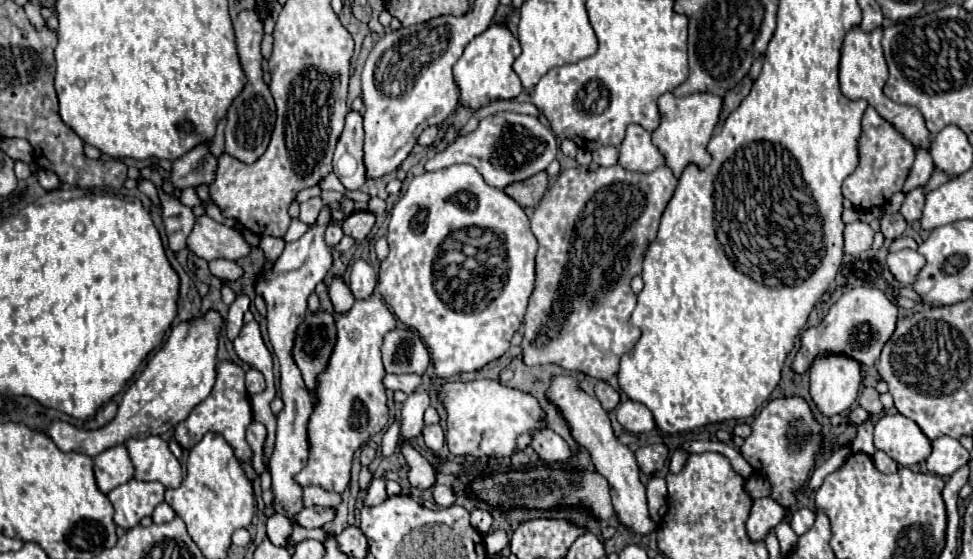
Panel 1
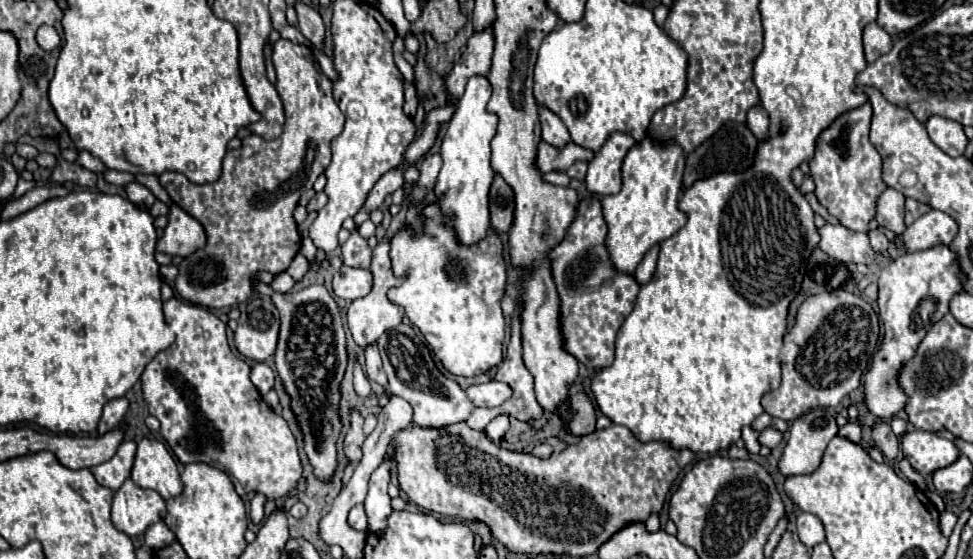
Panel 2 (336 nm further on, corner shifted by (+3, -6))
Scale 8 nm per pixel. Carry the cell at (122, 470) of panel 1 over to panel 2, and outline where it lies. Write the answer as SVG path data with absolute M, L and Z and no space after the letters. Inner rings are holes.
M123 441L119 445L117 453L109 461L91 467L91 473L95 475L97 483L107 487L107 489L117 491L123 485L123 481L129 477L129 473L131 473L135 449L137 449L135 441Z

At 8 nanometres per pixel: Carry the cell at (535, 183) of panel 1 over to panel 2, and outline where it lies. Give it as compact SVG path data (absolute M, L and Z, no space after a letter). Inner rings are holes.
M499 173L495 175L491 185L489 209L491 209L491 225L497 229L497 233L507 233L513 227L515 193Z

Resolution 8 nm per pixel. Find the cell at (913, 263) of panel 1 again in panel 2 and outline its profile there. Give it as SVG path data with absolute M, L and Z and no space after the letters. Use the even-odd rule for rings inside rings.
M825 225L819 229L821 243L819 249L823 249L827 255L835 257L843 263L877 263L877 253L869 245L867 233L859 233L853 229L847 229L843 225Z

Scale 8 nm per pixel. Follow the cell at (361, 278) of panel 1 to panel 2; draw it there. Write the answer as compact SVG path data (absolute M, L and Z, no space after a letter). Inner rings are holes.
M343 265L333 275L333 291L337 297L353 301L359 297L365 297L373 287L373 275L369 269L361 267L349 267Z

